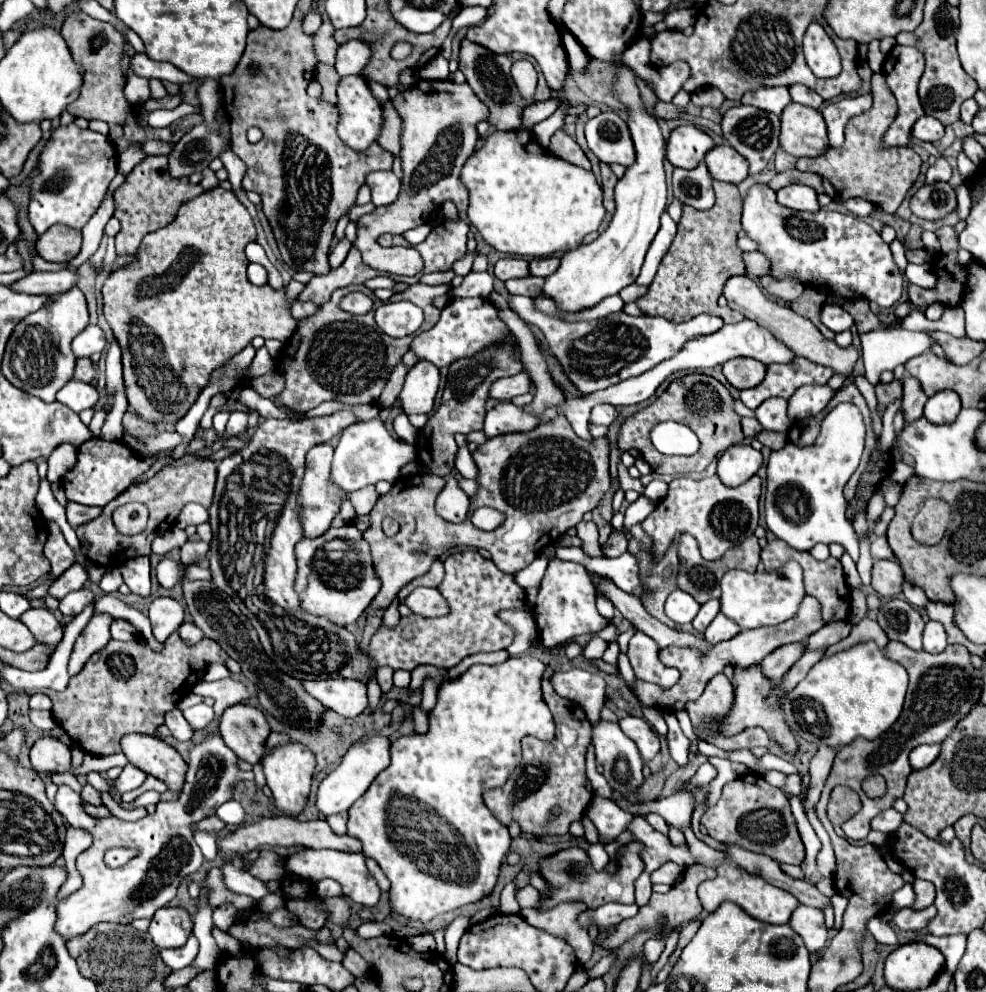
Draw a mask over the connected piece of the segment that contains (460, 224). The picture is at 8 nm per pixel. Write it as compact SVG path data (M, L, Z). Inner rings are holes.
M446 220L432 228L430 236L418 244L418 252L424 260L422 272L446 272L456 260L466 254L470 226L464 220Z

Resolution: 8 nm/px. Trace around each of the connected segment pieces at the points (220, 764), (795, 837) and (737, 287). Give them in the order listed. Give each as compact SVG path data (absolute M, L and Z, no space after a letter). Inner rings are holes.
M224 678L216 682L200 680L192 690L198 690L202 696L212 696L216 700L214 704L216 724L214 724L214 730L202 742L190 748L186 784L180 790L176 800L158 802L158 808L154 814L136 822L126 822L114 816L108 816L108 818L88 816L82 810L80 798L78 794L74 796L72 788L68 786L58 788L58 794L54 800L56 810L72 826L82 826L90 830L94 836L92 846L86 852L82 852L76 860L76 868L82 874L84 886L72 896L68 896L66 900L58 902L56 930L66 940L84 934L98 922L130 924L136 918L152 918L158 908L164 908L176 896L176 890L182 878L194 874L204 864L204 856L194 840L192 826L200 822L202 818L216 814L220 804L232 800L232 792L238 782L254 778L252 772L242 772L238 768L238 756L224 744L218 730L218 720L224 714L224 710L234 704L246 702L252 696L252 692L246 688L246 684L236 682L232 678ZM112 846L138 848L140 856L132 858L122 868L108 868L104 864L104 852Z
M746 774L728 782L722 788L722 796L716 806L708 808L700 824L718 842L732 842L746 850L768 854L770 858L784 864L802 864L806 850L796 830L796 820L790 812L790 800L780 788L770 786L758 774Z
M734 276L726 282L724 286L724 296L728 300L728 306L732 310L738 310L742 312L748 320L756 322L758 326L764 326L766 330L770 330L776 338L780 338L796 356L802 356L802 358L808 358L820 366L830 366L836 374L852 374L854 370L854 364L858 360L858 350L856 346L848 346L848 348L840 348L834 340L824 340L824 336L820 334L820 330L804 316L800 314L794 314L788 306L780 306L772 300L768 300L762 292L760 292L760 286L750 280L748 276Z

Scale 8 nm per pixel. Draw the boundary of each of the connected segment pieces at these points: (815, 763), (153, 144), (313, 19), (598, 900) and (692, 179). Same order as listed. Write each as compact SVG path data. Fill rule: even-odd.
M820 746L816 756L810 760L810 786L808 786L808 792L806 792L804 806L816 806L816 802L820 800L822 784L826 784L826 780L828 780L834 756L836 756L834 748Z
M150 140L150 142L146 142L142 148L144 148L146 154L152 154L152 156L158 156L158 154L166 156L168 152L172 152L172 144L170 144L170 142L168 142L168 144L162 144L162 142L158 142L158 140Z
M310 12L306 18L304 18L304 32L306 34L316 34L318 28L322 24L322 18L318 12Z
M632 842L626 848L626 854L616 856L616 862L620 864L620 870L616 874L608 874L606 870L596 872L590 864L590 858L584 850L580 848L568 848L562 850L550 858L542 860L542 876L552 888L552 898L542 898L542 908L554 908L560 902L572 902L572 900L584 900L588 908L598 908L606 902L622 902L622 904L632 904L634 902L634 882L644 870L644 862L640 860L640 844Z
M700 164L694 170L674 168L672 188L674 188L676 200L680 200L682 204L694 206L696 210L708 210L714 206L712 176L706 164Z

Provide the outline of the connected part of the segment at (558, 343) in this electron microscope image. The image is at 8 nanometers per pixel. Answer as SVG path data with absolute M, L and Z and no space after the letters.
M510 296L510 304L512 304L512 310L520 318L536 324L544 332L548 350L558 358L564 374L576 386L580 394L604 390L626 378L640 376L646 370L654 368L658 362L678 354L684 342L688 342L690 338L700 336L700 334L712 334L724 326L722 318L712 316L712 314L696 316L682 324L668 322L666 318L650 318L650 316L634 318L624 312L610 314L602 320L564 322L538 310L532 298Z

